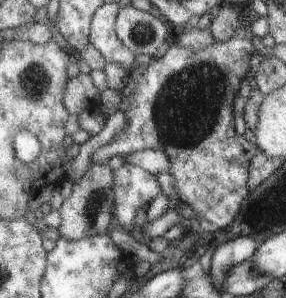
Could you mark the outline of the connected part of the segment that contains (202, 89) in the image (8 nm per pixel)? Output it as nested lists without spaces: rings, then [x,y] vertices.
[[[249,27],[236,29],[233,35],[222,42],[213,42],[200,50],[190,50],[169,44],[167,50],[139,75],[137,84],[130,92],[131,106],[124,112],[125,129],[115,135],[107,145],[99,147],[90,157],[89,166],[103,164],[113,155],[127,155],[141,150],[159,150],[168,158],[169,173],[174,177],[173,187],[180,201],[195,212],[198,219],[208,221],[212,228],[225,227],[231,223],[239,204],[249,192],[246,183],[250,159],[258,149],[251,138],[241,138],[234,131],[232,103],[235,92],[245,80],[249,59],[255,51],[251,44],[253,34]]]

